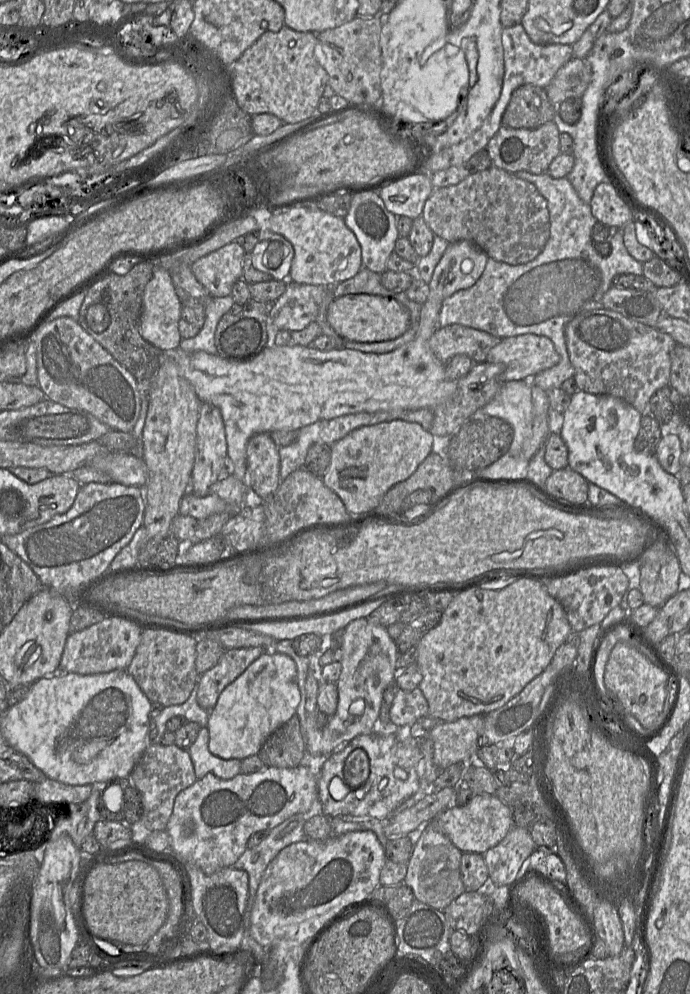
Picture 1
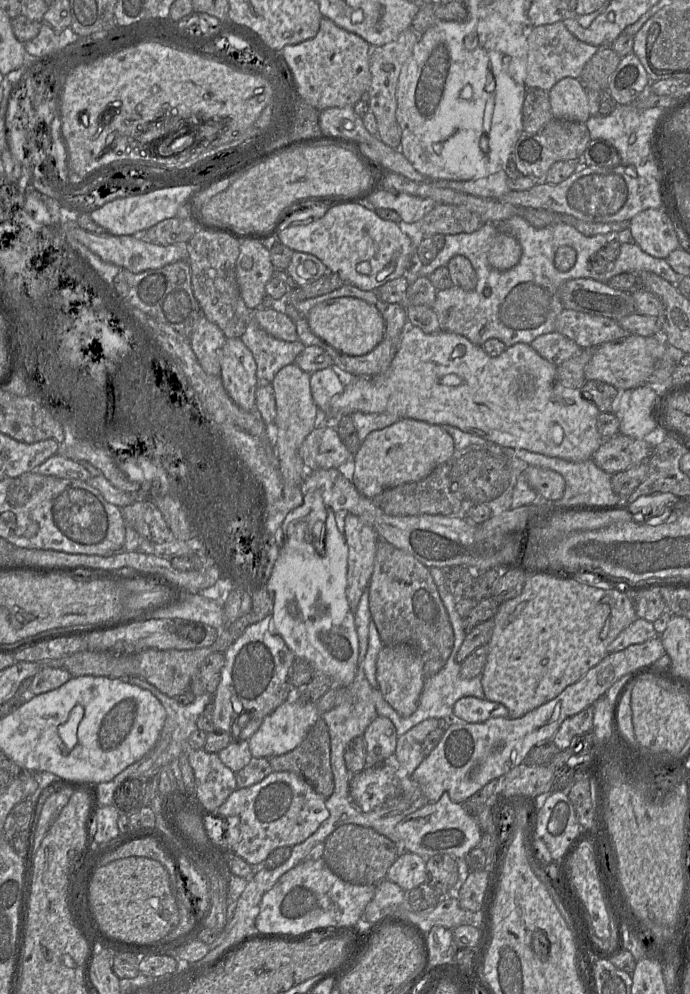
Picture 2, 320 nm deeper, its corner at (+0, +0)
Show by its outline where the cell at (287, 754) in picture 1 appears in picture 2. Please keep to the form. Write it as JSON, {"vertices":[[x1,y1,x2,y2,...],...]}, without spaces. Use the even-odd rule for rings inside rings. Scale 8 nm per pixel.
{"vertices":[[319,719,302,743,292,751,268,759,275,772,290,772,303,778,324,799,334,791,330,763,330,735,323,719]]}

